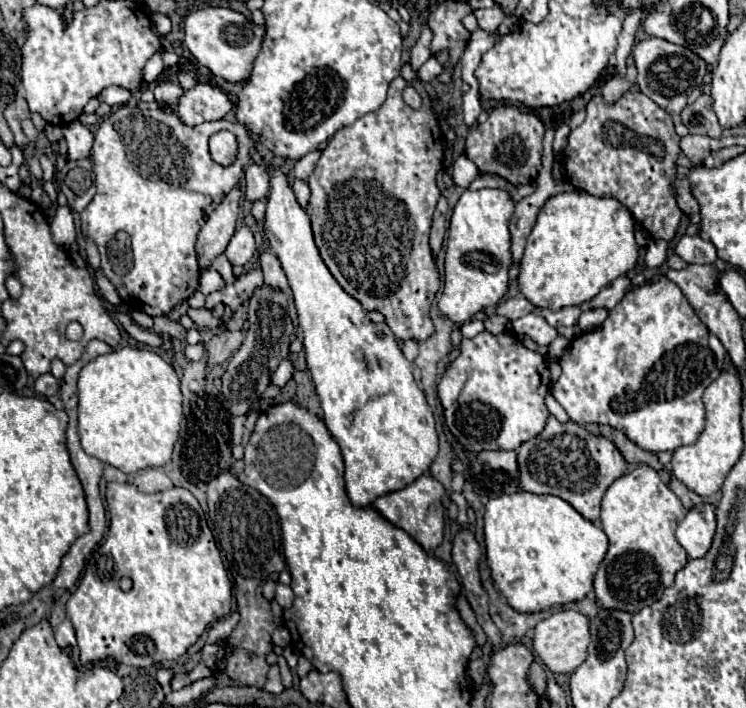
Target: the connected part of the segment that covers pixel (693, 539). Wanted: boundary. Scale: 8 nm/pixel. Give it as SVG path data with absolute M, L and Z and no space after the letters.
M698 504L688 510L676 530L676 538L690 558L702 558L712 544L716 532L716 508L712 504Z

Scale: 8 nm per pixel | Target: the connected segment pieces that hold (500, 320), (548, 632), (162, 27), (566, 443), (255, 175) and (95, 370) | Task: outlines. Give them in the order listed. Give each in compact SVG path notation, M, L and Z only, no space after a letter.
M498 314L488 316L488 318L484 320L484 326L486 326L486 330L488 330L488 332L492 332L492 334L502 334L502 332L512 330L510 320L508 320L508 318L504 318L504 316L498 316Z
M562 610L536 624L536 634L532 638L534 650L538 652L548 670L552 670L554 674L570 674L588 658L588 644L590 644L588 622L590 620L582 612Z
M152 14L152 30L154 34L168 34L172 28L172 22L164 14Z
M554 416L536 438L518 448L522 490L532 494L552 494L572 504L586 520L598 522L600 502L606 488L626 472L626 460L604 436L592 434L576 422L560 424Z
M250 164L246 168L246 198L256 202L256 200L264 200L268 196L270 190L270 174L262 164Z
M127 346L98 356L82 368L78 380L78 396L78 434L86 454L126 474L144 468L166 466L170 462L182 422L182 392L176 370L158 352Z

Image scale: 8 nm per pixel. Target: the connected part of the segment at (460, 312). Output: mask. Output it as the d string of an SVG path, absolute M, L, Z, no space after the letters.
M482 188L464 190L450 220L450 234L446 246L444 264L444 292L438 300L438 308L456 324L468 322L476 312L498 304L508 292L508 268L512 264L510 254L510 218L516 202L508 190Z

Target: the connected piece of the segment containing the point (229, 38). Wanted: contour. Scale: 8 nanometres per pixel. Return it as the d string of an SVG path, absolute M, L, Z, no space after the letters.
M202 8L196 12L190 12L184 18L184 44L188 50L196 56L200 64L210 68L214 76L220 76L228 82L244 82L250 72L252 64L262 48L262 40L266 34L264 24L254 24L244 14L232 10L232 8Z

